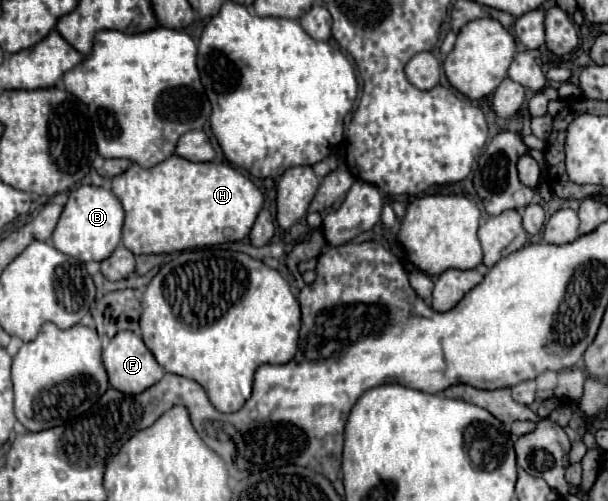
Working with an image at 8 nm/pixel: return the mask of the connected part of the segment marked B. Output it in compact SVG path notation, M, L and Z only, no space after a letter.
M82 185L69 194L69 200L63 208L63 214L53 232L53 244L59 252L73 256L81 262L103 262L113 254L121 242L123 230L123 206L111 190L99 186Z

